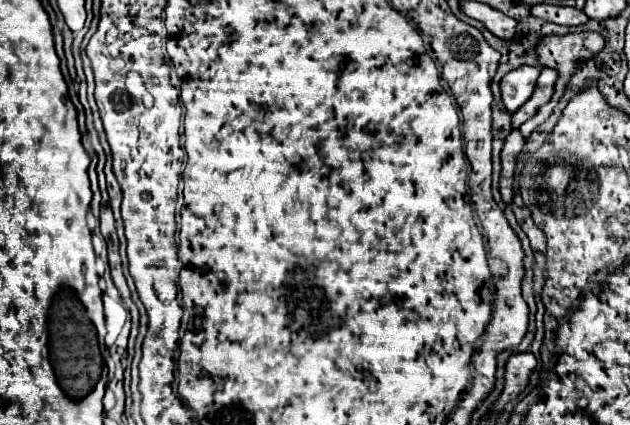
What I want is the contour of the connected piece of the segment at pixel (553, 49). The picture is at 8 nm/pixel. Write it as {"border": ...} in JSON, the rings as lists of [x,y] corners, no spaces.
{"border":[[[569,33],[569,35],[545,37],[545,41],[541,41],[541,45],[537,47],[541,65],[553,67],[559,71],[559,79],[555,83],[555,93],[551,99],[553,105],[559,103],[567,87],[567,81],[577,69],[575,65],[599,53],[603,49],[603,43],[605,39],[599,33]]]}

